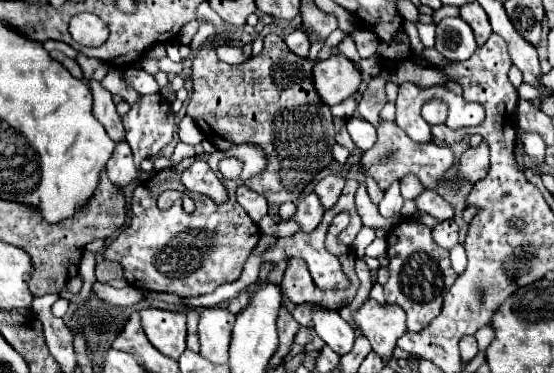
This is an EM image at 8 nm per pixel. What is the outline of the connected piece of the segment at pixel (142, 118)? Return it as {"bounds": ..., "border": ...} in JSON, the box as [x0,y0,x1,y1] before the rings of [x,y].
{"bounds":[123,96,175,171],"border":[[[141,96],[135,104],[131,104],[129,112],[123,118],[125,140],[129,142],[136,168],[141,171],[141,160],[155,156],[163,146],[167,146],[175,134],[175,114],[171,112],[171,104],[163,96]]]}

